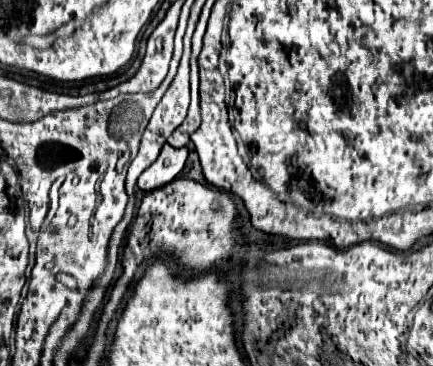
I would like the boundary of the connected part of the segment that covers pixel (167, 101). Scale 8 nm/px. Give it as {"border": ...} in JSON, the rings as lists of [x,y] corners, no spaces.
{"border":[[[175,78],[157,104],[147,128],[153,132],[161,132],[161,136],[169,138],[171,132],[185,120],[189,108],[189,82],[183,78]]]}

